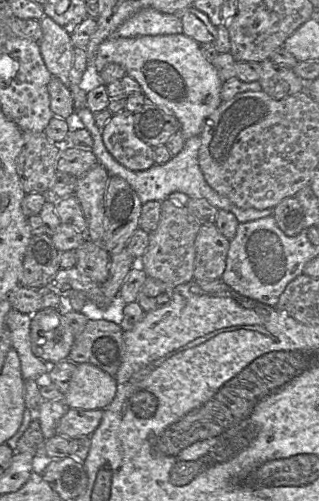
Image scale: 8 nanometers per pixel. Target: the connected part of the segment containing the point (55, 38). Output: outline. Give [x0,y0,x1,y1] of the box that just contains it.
[39,16,83,87]

